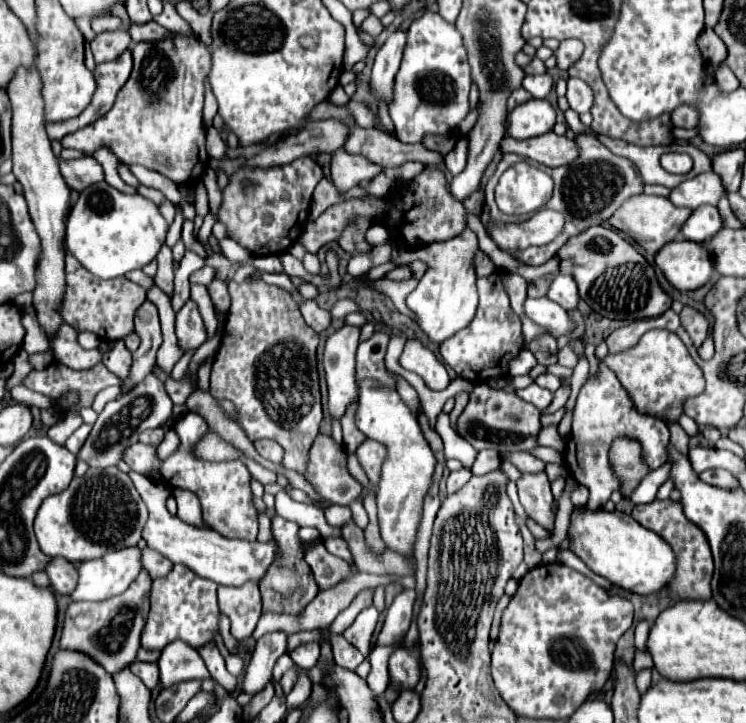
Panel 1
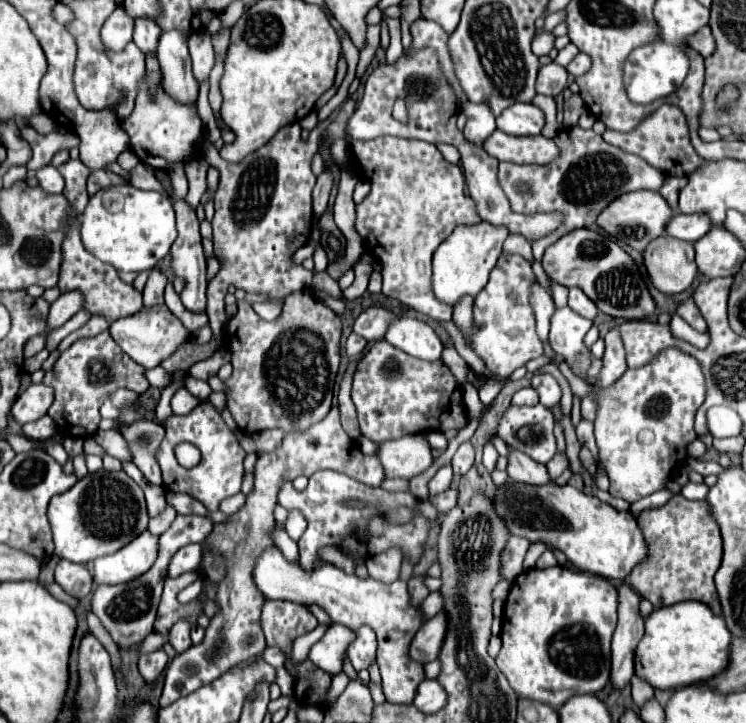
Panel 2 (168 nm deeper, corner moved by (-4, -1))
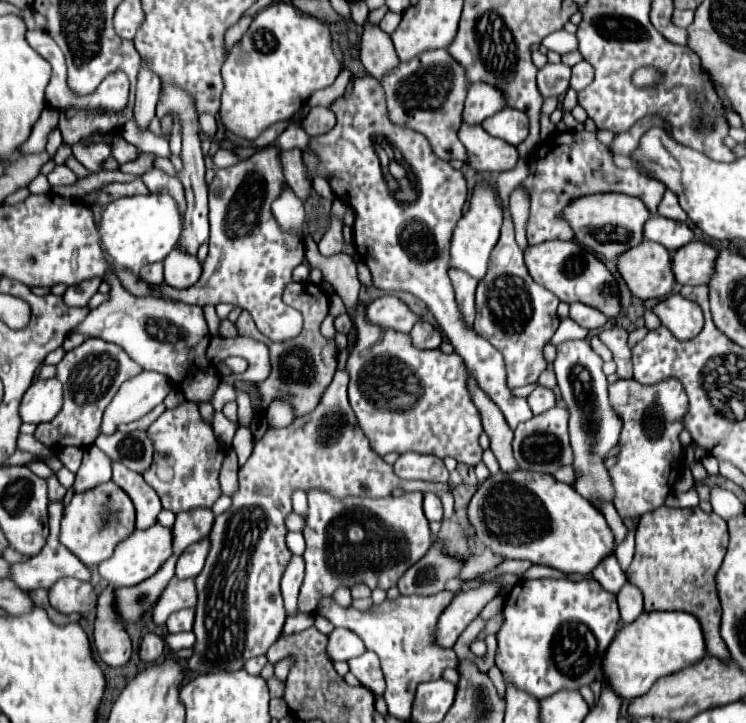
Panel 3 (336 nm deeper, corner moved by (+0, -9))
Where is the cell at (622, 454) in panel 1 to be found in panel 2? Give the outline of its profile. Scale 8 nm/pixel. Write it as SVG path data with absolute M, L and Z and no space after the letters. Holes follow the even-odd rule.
M671 346L641 368L627 368L609 390L597 392L591 392L591 385L580 380L567 363L560 363L558 368L574 394L581 398L593 394L597 400L595 438L599 458L611 480L609 494L633 504L661 490L671 480L671 472L685 462L687 444L697 438L693 418L707 394L701 364L681 348Z

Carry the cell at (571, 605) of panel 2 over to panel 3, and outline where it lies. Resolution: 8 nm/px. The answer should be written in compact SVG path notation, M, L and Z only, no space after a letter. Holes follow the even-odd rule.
M545 578L545 580L521 580L515 584L515 588L509 592L507 600L505 600L505 624L501 626L501 630L497 632L497 642L499 642L499 648L497 648L497 654L495 654L495 662L499 666L499 670L503 672L503 678L505 682L511 682L515 684L517 688L533 694L537 700L541 698L547 698L559 690L579 690L579 686L587 686L591 684L595 678L601 678L601 660L603 660L603 654L607 650L607 646L611 644L611 640L615 638L619 630L619 608L617 608L617 598L613 594L609 594L603 586L597 586L597 580L595 578L589 578L589 580L579 580L579 582L573 582L573 580L555 580L555 578Z

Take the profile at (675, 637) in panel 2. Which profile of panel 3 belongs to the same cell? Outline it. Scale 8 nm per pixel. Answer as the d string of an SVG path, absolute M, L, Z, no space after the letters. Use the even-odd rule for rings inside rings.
M643 612L635 622L625 624L605 650L603 658L603 680L609 682L609 688L619 694L619 698L633 700L641 694L645 694L653 682L661 676L673 674L677 670L683 670L685 666L691 666L699 662L705 656L705 644L703 644L703 632L695 616L687 612Z

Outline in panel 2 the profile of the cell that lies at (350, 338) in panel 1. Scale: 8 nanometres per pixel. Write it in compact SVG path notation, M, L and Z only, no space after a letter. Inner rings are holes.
M371 306L367 310L363 310L359 314L359 318L353 324L353 332L363 336L367 342L375 342L381 340L385 334L385 326L389 326L389 322L395 316L391 312L387 312L381 306Z

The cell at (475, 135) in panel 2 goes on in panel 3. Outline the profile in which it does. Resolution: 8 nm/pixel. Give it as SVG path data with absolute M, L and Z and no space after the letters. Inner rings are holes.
M477 82L469 88L467 100L465 100L465 110L463 110L463 122L469 124L481 124L485 118L497 114L507 106L505 94L497 90L491 84Z

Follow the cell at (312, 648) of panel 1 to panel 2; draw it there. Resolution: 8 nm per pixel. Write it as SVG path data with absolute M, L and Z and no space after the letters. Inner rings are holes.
M331 624L325 636L311 646L309 660L317 668L335 676L342 670L343 652L347 650L351 640L353 640L353 632L349 628L341 624Z

